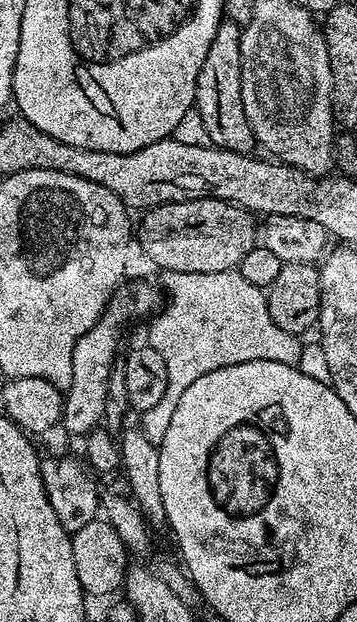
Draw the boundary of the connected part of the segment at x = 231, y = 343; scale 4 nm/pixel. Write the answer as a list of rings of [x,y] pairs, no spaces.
[[[237,269],[216,273],[168,271],[161,277],[166,303],[151,319],[146,340],[165,361],[167,386],[162,399],[140,416],[141,430],[157,444],[165,436],[183,393],[199,377],[215,368],[250,360],[276,360],[297,366],[302,362],[303,342],[299,335],[278,328],[270,317],[265,291],[243,279]]]

